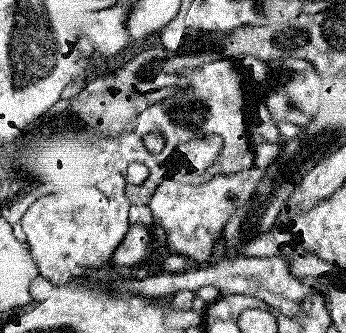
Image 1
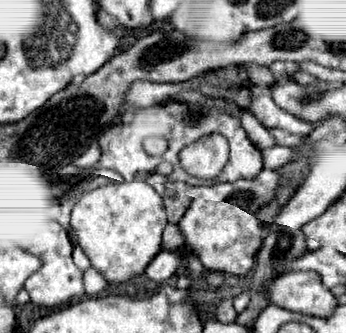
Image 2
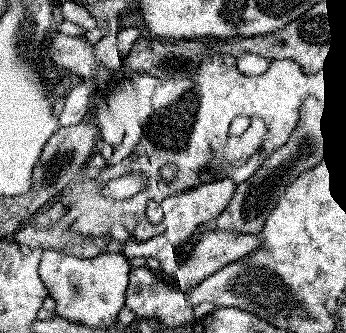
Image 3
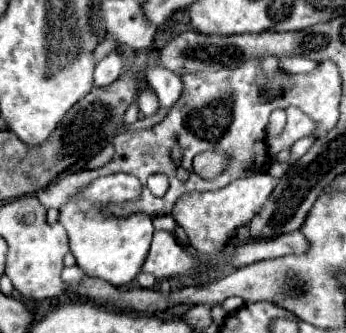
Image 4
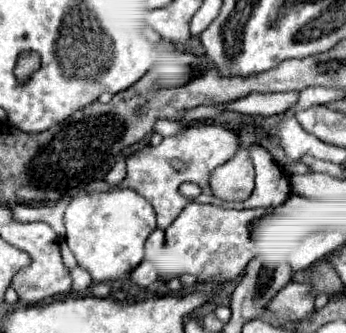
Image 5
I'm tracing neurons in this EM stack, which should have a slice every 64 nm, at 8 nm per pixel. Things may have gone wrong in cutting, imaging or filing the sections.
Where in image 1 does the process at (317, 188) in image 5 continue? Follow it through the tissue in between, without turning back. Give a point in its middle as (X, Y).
(264, 155)

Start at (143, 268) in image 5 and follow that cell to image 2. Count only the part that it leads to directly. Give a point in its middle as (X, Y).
(168, 263)

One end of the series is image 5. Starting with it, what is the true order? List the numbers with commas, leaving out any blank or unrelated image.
5, 2, 1, 4, 3

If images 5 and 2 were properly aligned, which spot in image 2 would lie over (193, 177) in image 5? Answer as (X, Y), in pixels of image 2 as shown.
(167, 156)

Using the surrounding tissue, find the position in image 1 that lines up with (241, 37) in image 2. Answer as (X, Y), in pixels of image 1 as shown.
(240, 36)

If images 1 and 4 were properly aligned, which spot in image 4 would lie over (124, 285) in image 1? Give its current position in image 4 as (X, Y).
(148, 295)

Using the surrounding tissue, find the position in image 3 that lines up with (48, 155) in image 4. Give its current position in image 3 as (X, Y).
(19, 198)

